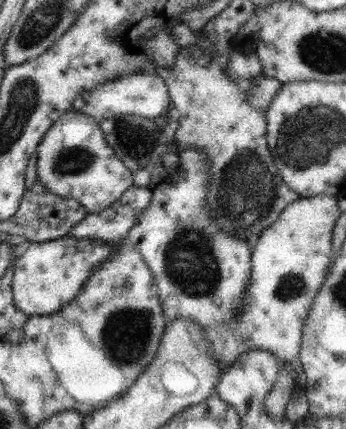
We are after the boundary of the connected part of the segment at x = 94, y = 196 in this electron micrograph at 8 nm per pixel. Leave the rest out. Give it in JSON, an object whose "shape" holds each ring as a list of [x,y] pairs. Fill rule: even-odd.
{"shape":[[[60,117],[46,131],[42,141],[38,144],[37,171],[38,180],[54,195],[70,197],[78,200],[88,213],[98,213],[110,207],[128,189],[134,186],[134,176],[130,168],[115,155],[113,146],[105,142],[105,135],[99,125],[94,122],[92,131],[92,145],[90,157],[78,157],[72,149],[62,147],[62,133],[60,133]]]}

